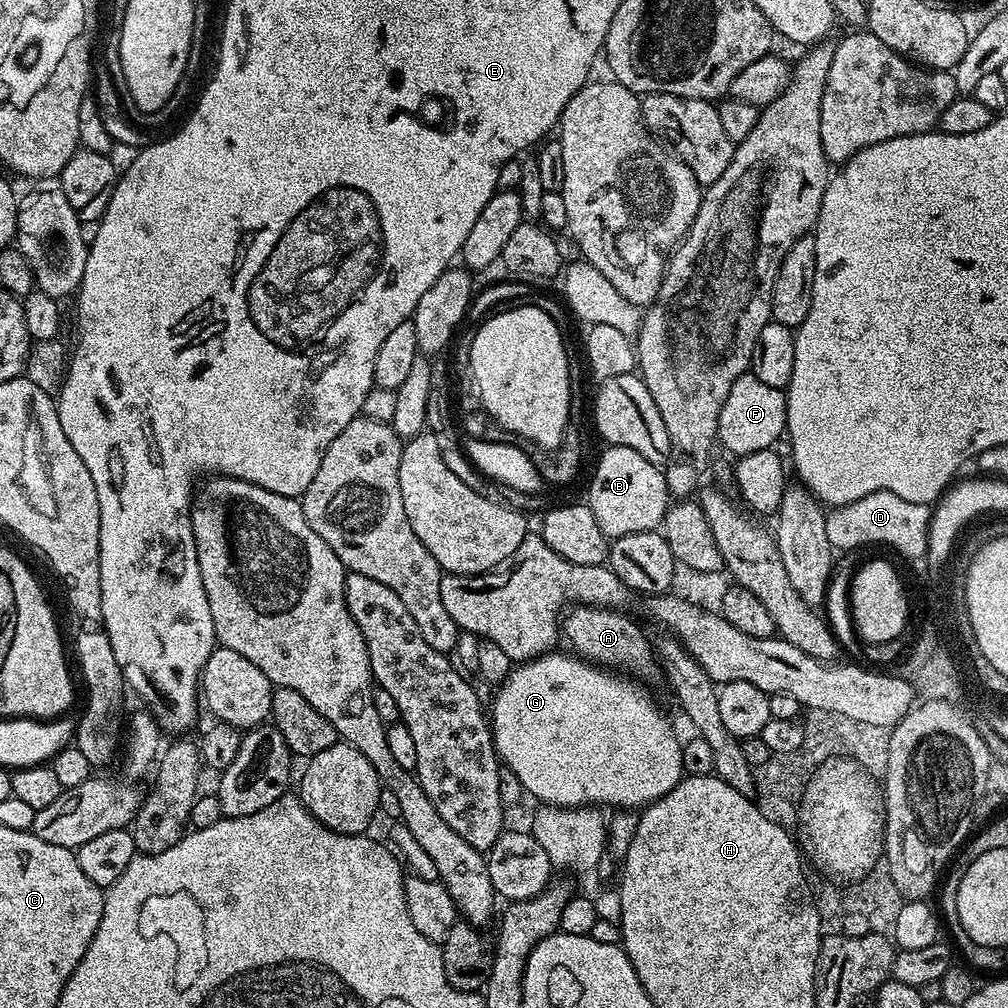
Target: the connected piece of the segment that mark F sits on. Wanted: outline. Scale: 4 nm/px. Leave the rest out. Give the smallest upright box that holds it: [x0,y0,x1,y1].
[716,370,788,457]

